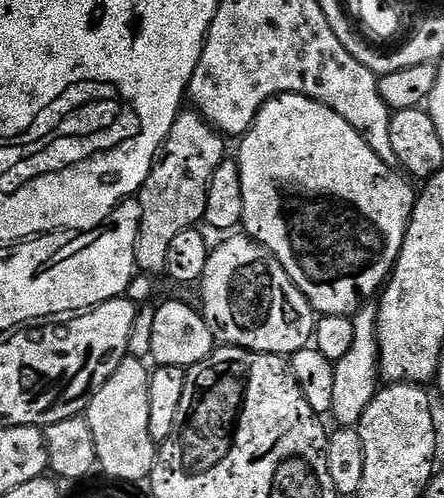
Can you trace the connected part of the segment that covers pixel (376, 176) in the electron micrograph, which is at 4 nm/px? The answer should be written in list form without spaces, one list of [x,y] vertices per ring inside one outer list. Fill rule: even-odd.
[[[279,94],[256,116],[254,126],[247,134],[241,135],[236,161],[240,168],[240,184],[244,188],[244,216],[242,226],[245,233],[261,246],[268,246],[273,250],[276,260],[284,264],[288,276],[304,292],[304,296],[314,306],[319,315],[345,314],[354,316],[370,297],[377,295],[385,287],[389,277],[394,272],[394,266],[398,263],[398,257],[402,251],[402,245],[406,239],[406,233],[410,227],[410,217],[414,211],[416,190],[413,190],[400,175],[393,169],[391,163],[384,161],[378,153],[371,148],[366,139],[344,116],[340,116],[332,108],[324,104],[314,102],[303,94]]]

